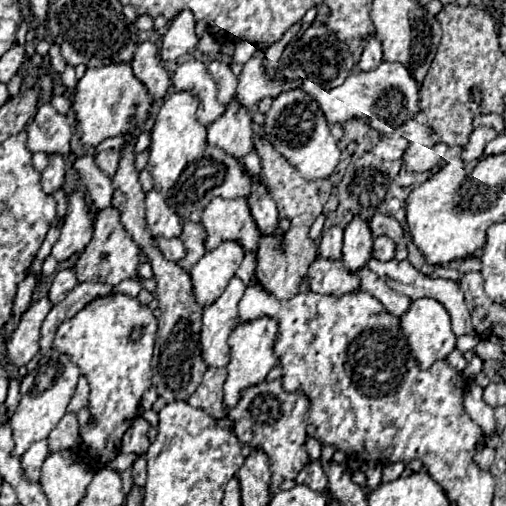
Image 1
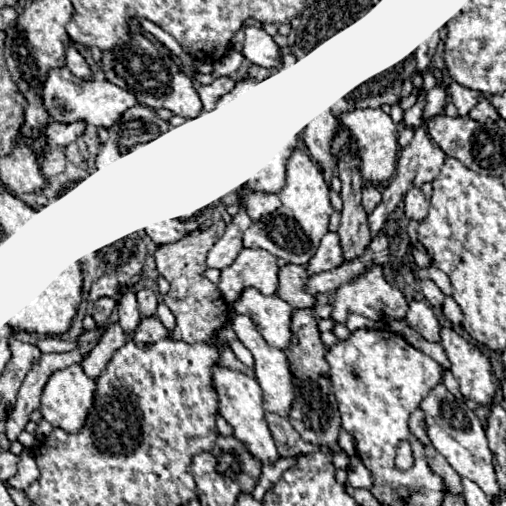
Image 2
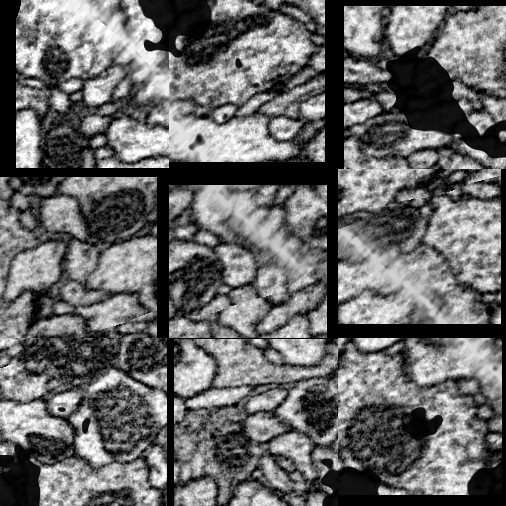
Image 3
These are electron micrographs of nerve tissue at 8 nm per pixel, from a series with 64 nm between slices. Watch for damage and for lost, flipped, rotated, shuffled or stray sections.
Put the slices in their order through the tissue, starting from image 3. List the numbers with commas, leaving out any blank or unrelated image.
3, 1, 2

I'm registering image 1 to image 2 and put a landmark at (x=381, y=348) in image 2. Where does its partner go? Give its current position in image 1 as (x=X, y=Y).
(x=103, y=314)

